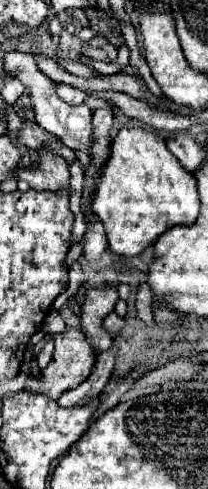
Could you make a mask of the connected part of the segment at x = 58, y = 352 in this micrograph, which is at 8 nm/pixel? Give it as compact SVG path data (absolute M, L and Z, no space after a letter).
M67 329L67 333L55 335L53 361L45 369L41 369L39 379L27 379L25 391L35 393L35 395L45 395L45 397L57 401L61 397L61 393L81 385L89 377L93 365L95 365L95 351L93 351L91 343L85 339L83 331L81 329Z

